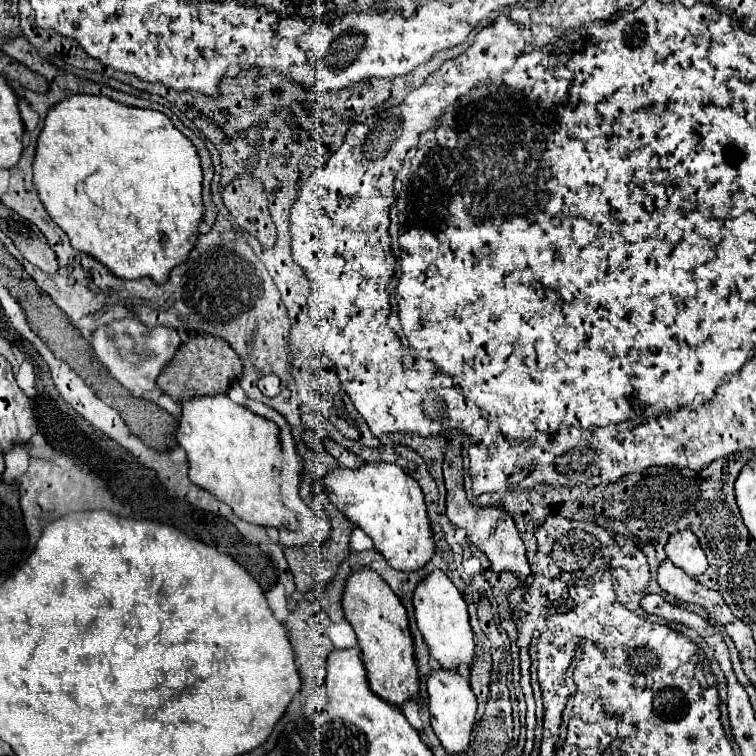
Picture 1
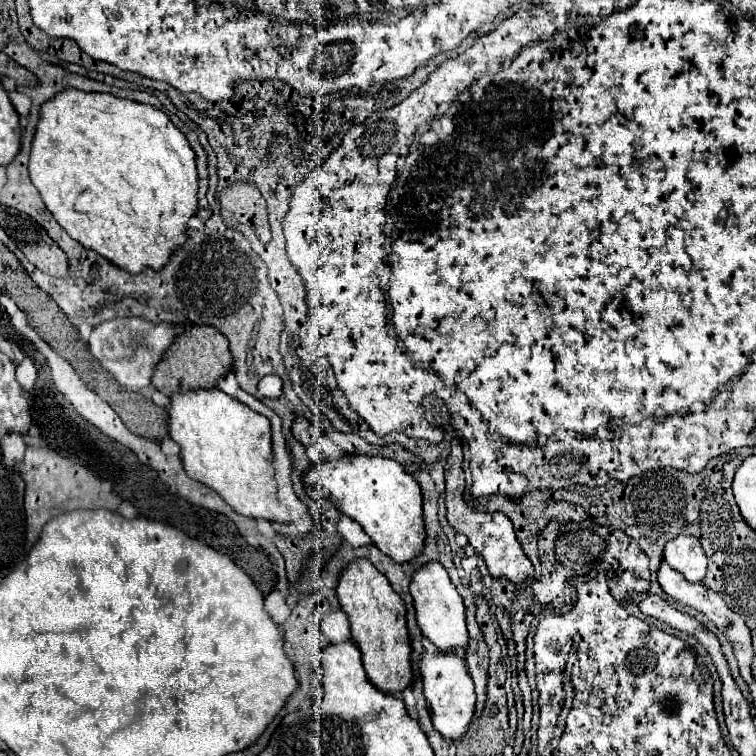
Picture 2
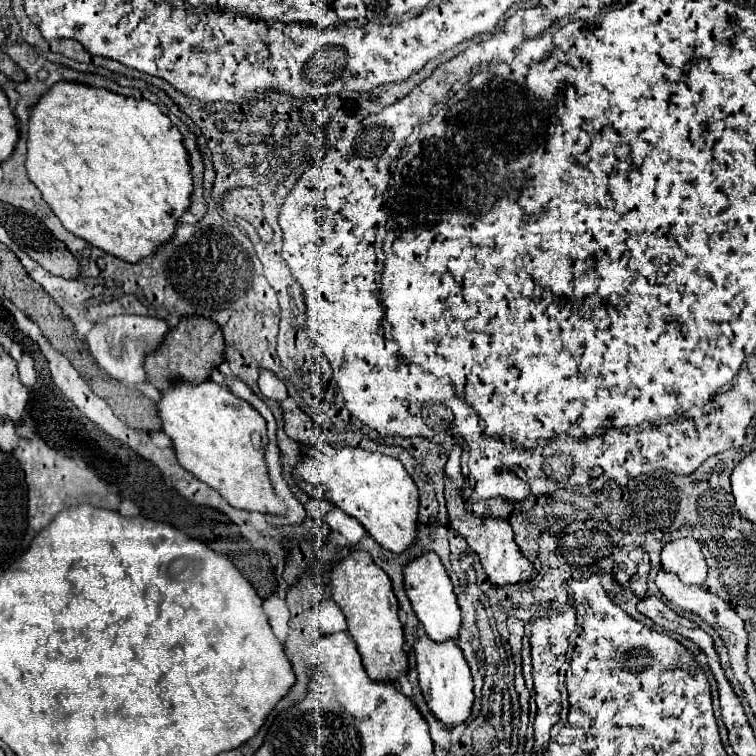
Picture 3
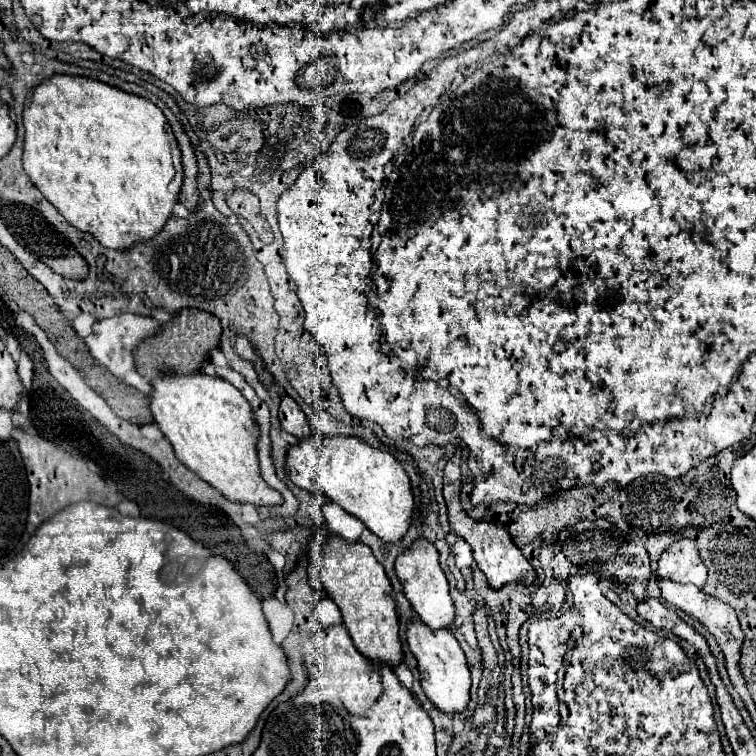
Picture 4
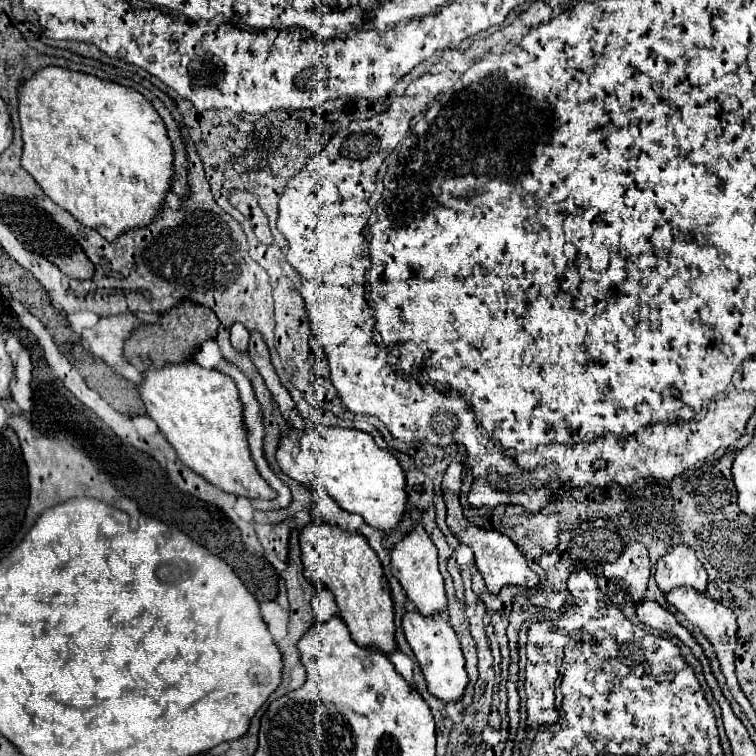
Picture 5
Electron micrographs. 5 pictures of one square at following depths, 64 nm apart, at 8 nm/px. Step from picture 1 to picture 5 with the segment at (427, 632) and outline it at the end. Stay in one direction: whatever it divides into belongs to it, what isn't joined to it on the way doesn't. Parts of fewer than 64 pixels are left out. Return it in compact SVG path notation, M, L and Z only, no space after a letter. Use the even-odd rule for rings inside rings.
M416 524L416 528L402 542L396 544L396 548L392 552L390 570L398 578L398 582L402 584L408 600L416 606L416 610L422 616L434 616L434 614L442 614L446 610L448 598L446 598L446 592L444 592L444 578L438 570L436 546L422 526Z

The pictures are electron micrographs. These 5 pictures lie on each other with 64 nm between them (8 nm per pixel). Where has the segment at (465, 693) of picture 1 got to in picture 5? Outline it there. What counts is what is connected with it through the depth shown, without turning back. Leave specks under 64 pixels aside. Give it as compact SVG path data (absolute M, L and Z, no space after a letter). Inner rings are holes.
M406 612L404 620L404 634L406 642L410 644L420 670L424 674L428 692L442 700L444 704L456 704L462 700L462 694L468 686L468 674L464 670L464 654L460 650L460 642L446 620L446 616L420 616L420 612Z

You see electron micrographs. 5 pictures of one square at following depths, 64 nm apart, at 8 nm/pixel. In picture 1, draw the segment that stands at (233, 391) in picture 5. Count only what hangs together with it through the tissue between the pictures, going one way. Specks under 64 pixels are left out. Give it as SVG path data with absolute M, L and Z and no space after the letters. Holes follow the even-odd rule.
M226 394L202 396L182 402L180 432L176 436L188 454L190 480L198 488L228 504L236 516L250 524L300 530L296 514L284 506L280 494L282 444L280 428L274 422L234 404Z

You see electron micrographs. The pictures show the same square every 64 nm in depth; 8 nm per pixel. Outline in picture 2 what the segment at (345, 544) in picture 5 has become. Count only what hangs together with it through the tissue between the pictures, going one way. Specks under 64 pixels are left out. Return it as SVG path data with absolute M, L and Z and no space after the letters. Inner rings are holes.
M354 560L340 576L336 588L340 608L348 614L352 626L352 638L362 652L364 670L368 680L386 694L402 694L412 682L412 662L410 662L410 636L406 630L406 608L400 596L392 590L386 576L378 572L370 560Z

